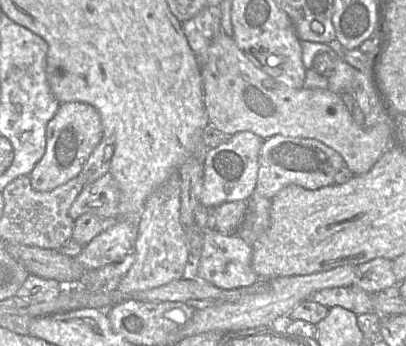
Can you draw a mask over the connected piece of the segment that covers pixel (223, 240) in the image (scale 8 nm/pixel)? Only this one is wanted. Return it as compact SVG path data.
M215 229L204 231L196 279L227 290L251 286L259 279L251 266L252 254L252 247L236 234L224 235Z

